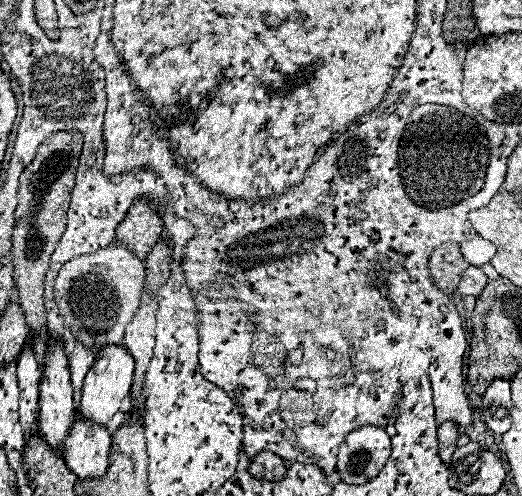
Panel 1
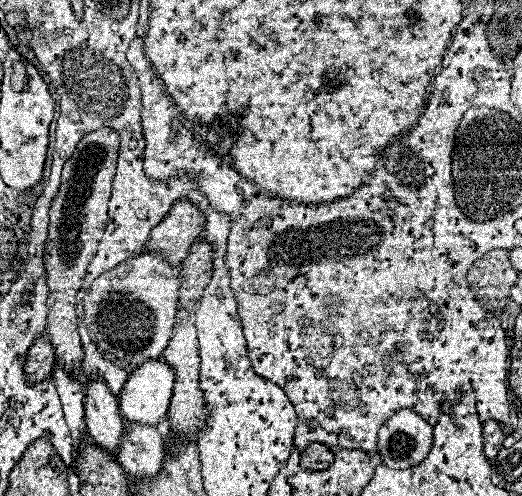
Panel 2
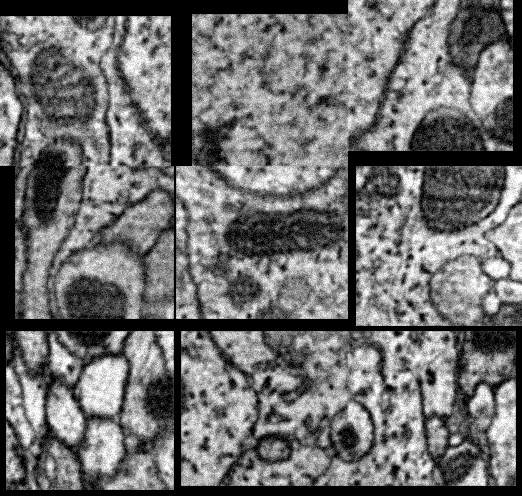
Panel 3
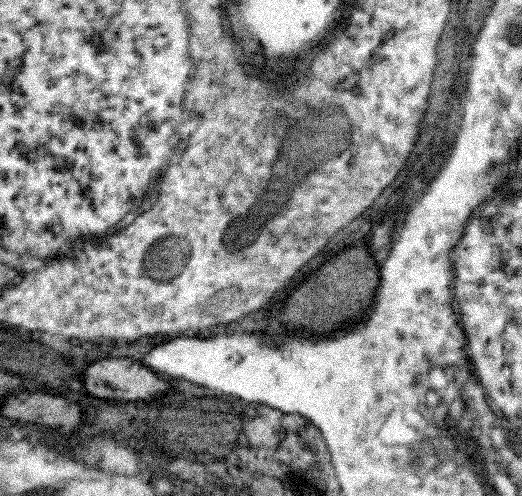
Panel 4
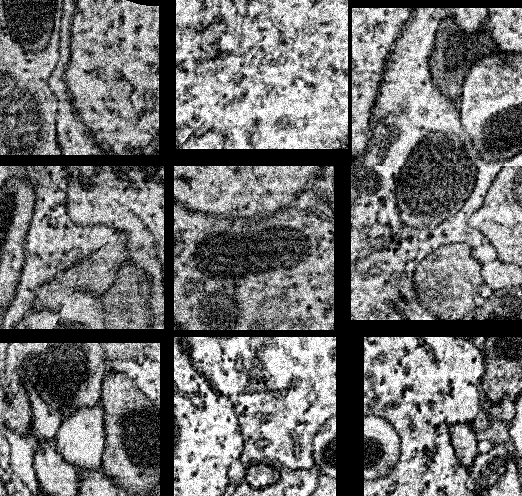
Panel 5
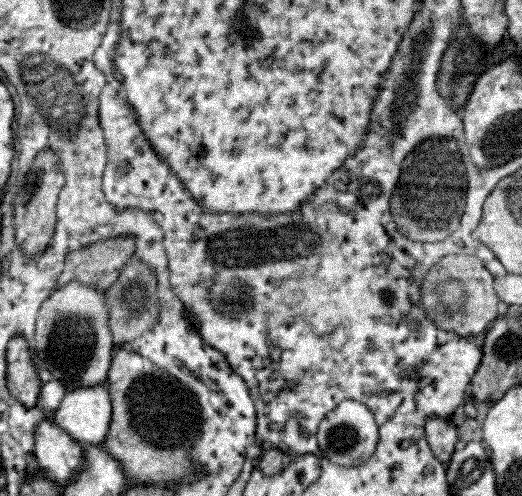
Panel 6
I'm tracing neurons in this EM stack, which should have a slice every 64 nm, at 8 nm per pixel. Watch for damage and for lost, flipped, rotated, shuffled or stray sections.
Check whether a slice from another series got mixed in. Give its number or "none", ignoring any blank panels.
4

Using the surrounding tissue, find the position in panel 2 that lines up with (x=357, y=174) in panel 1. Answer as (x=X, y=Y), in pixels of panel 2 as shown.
(x=417, y=182)

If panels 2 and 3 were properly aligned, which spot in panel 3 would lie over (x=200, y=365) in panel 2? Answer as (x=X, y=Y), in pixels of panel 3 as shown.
(x=161, y=352)

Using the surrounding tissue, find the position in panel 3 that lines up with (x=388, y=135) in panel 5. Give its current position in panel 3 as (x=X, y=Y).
(x=397, y=114)

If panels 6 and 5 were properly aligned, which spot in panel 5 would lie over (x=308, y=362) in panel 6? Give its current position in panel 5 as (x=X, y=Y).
(x=293, y=377)

